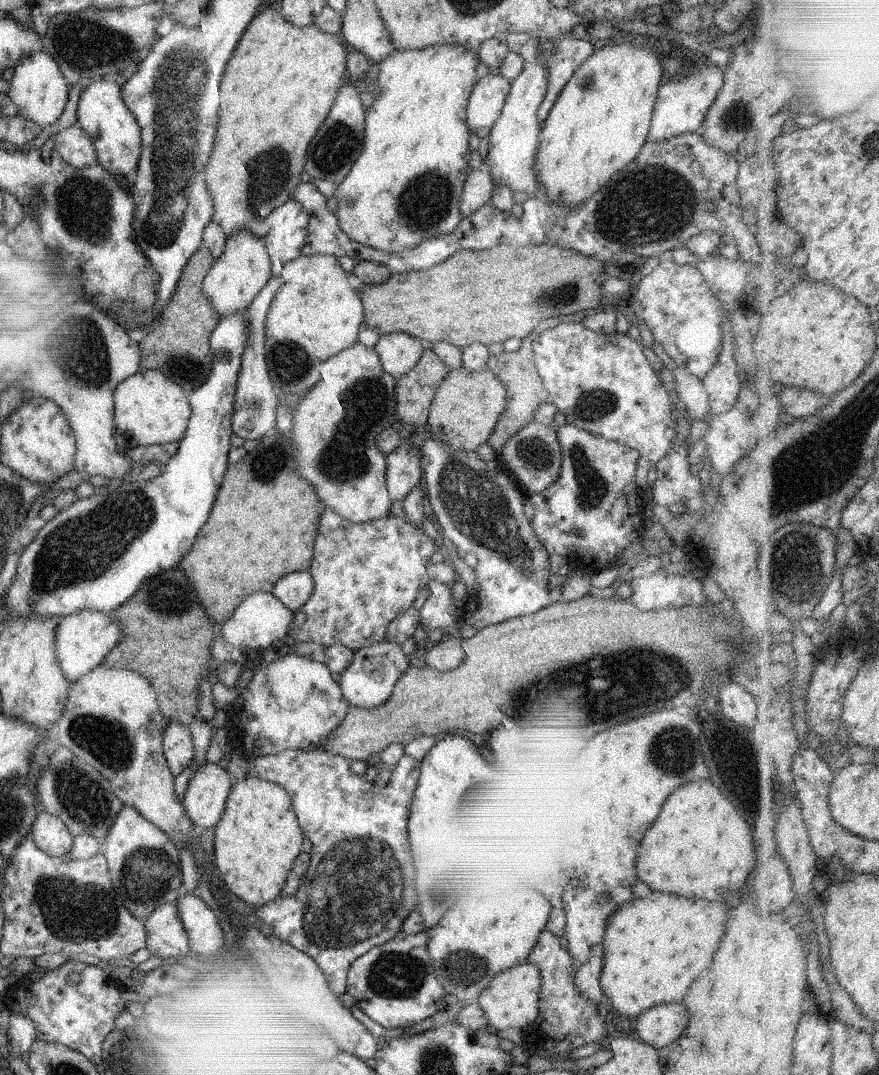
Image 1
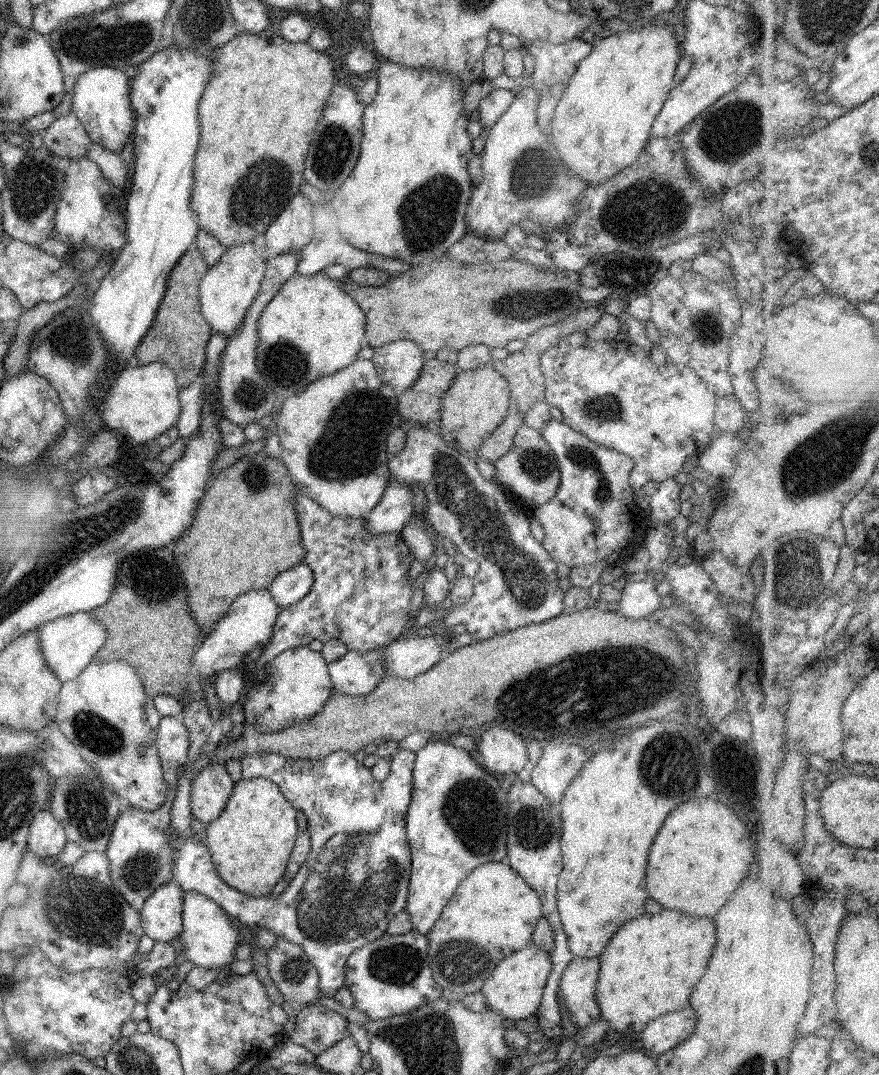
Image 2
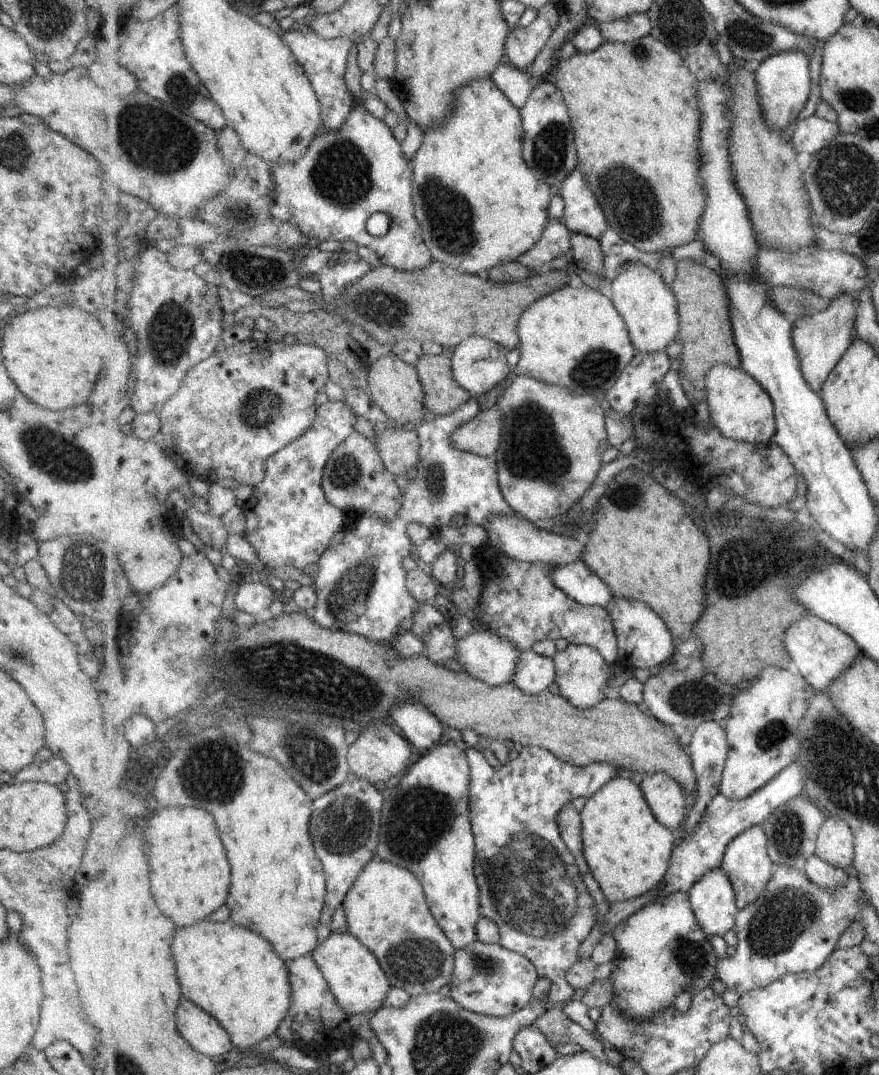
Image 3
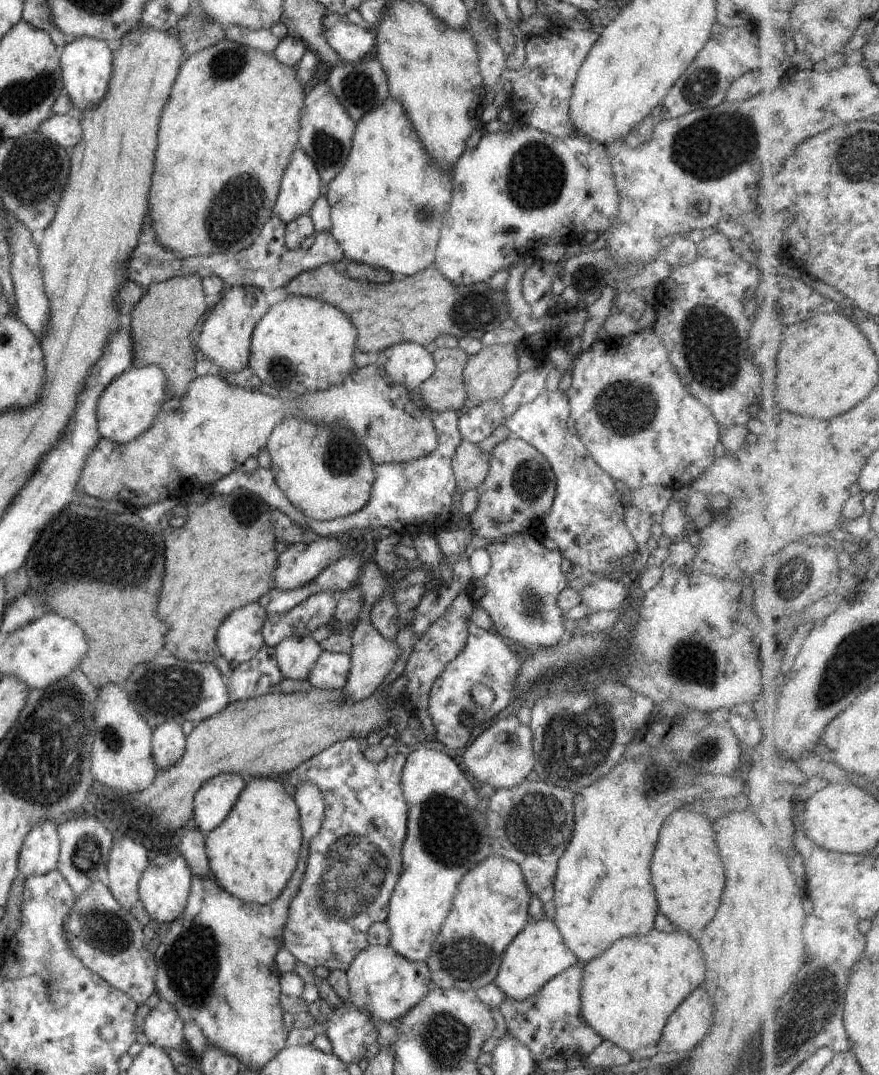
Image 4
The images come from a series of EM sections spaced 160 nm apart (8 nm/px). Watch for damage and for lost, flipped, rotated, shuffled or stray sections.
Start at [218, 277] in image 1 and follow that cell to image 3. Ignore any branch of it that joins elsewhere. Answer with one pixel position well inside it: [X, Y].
[649, 307]

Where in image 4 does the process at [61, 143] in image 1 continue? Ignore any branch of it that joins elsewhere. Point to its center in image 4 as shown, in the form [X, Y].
[63, 130]

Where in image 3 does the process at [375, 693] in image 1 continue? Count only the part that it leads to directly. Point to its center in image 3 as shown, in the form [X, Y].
[534, 673]

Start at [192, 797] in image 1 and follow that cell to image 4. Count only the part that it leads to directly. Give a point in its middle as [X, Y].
[212, 803]

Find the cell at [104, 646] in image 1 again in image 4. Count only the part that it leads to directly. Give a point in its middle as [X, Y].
[45, 650]

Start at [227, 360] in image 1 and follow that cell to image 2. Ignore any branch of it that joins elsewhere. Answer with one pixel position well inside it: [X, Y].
[51, 578]

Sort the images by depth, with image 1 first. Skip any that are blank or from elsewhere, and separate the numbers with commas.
1, 2, 3, 4

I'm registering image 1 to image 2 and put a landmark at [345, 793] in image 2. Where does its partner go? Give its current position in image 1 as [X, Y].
[348, 800]

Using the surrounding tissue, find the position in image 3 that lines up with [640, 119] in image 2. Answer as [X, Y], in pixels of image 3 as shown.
[238, 119]

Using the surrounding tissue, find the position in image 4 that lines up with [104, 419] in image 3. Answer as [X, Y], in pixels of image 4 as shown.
[774, 419]

